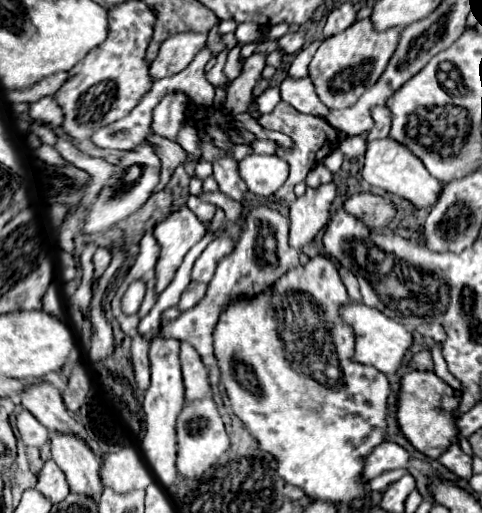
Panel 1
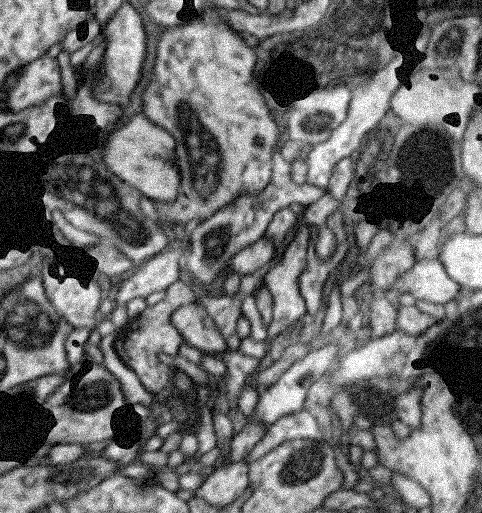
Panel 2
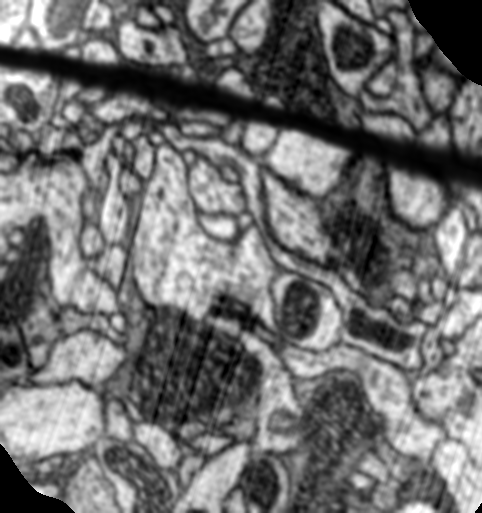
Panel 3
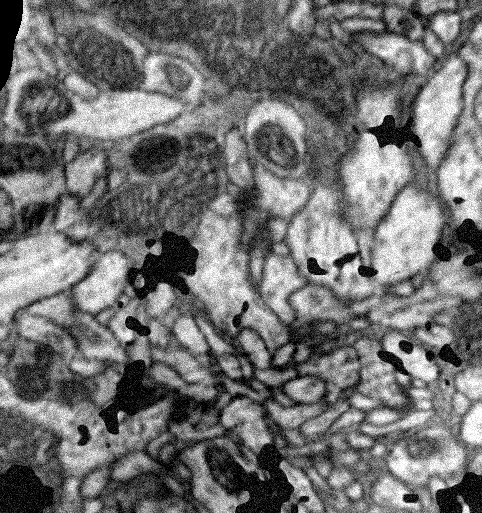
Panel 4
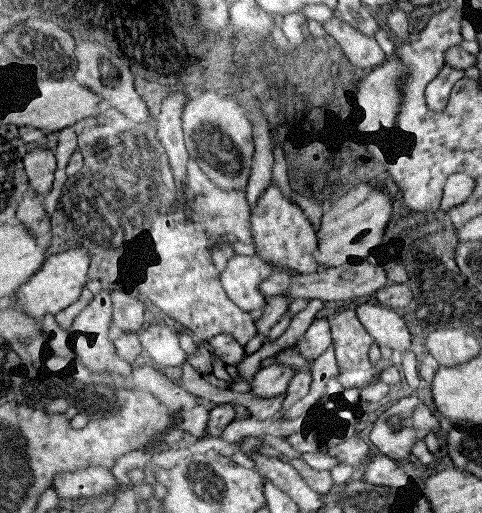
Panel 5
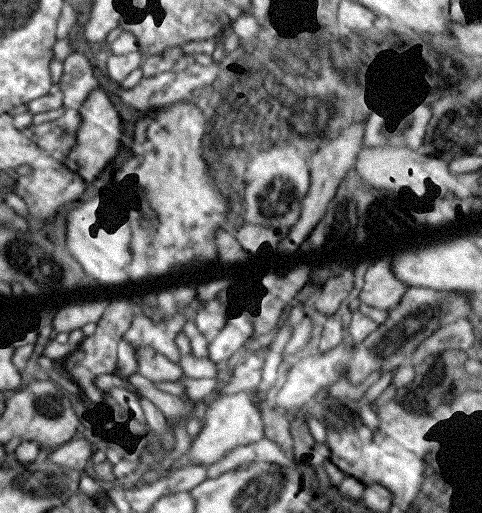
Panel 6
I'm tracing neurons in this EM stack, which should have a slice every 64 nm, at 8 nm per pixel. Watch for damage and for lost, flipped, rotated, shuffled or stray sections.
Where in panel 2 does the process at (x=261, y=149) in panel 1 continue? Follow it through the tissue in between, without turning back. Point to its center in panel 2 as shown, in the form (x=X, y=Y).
(x=186, y=352)

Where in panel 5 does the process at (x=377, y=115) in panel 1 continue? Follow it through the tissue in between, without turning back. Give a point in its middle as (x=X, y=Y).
(x=429, y=367)

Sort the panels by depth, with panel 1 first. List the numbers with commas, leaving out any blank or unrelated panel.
1, 2, 6, 4, 5, 3

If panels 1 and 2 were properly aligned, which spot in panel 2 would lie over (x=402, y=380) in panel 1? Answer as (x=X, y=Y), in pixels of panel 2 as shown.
(x=119, y=98)

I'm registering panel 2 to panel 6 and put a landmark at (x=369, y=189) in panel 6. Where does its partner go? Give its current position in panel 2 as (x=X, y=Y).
(x=410, y=125)

